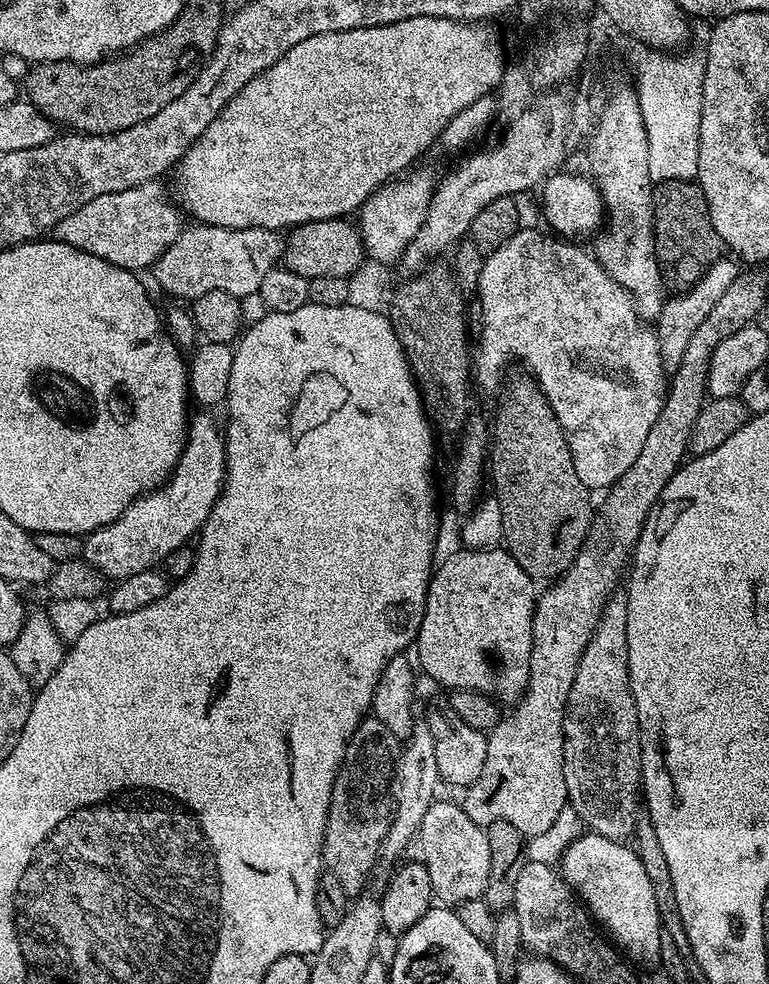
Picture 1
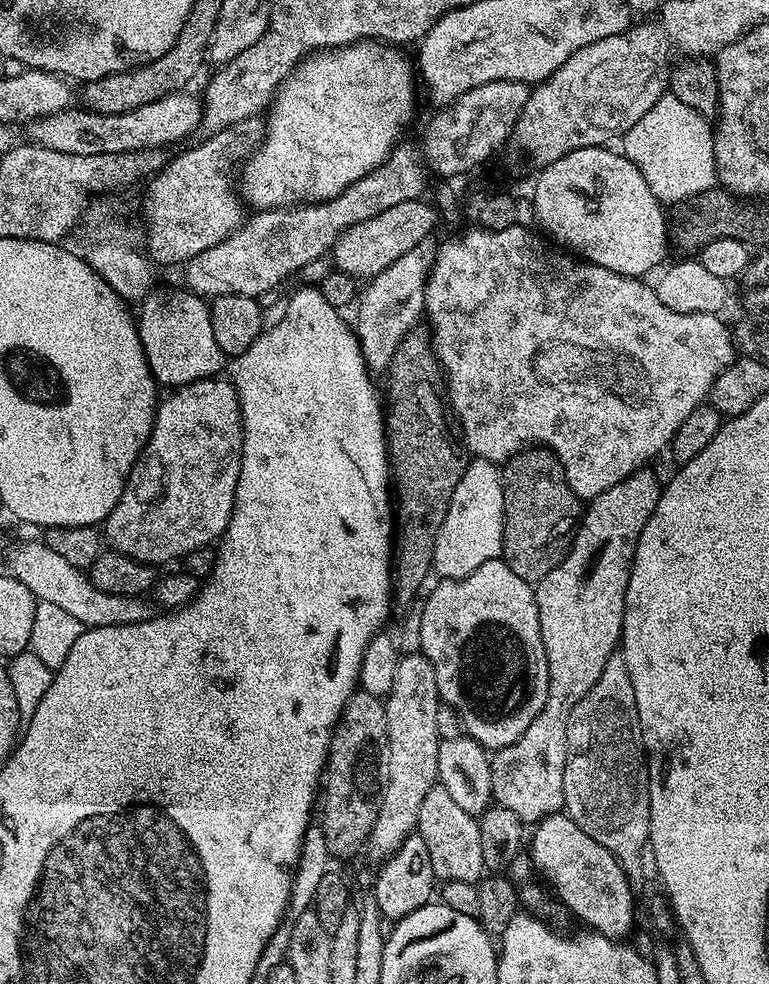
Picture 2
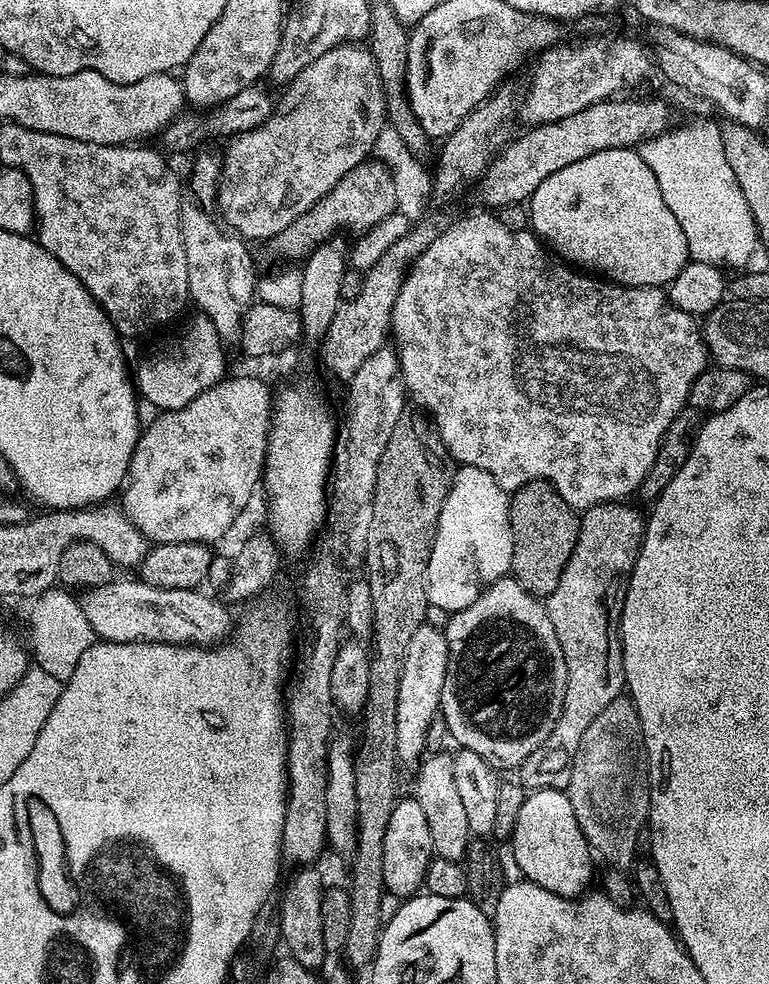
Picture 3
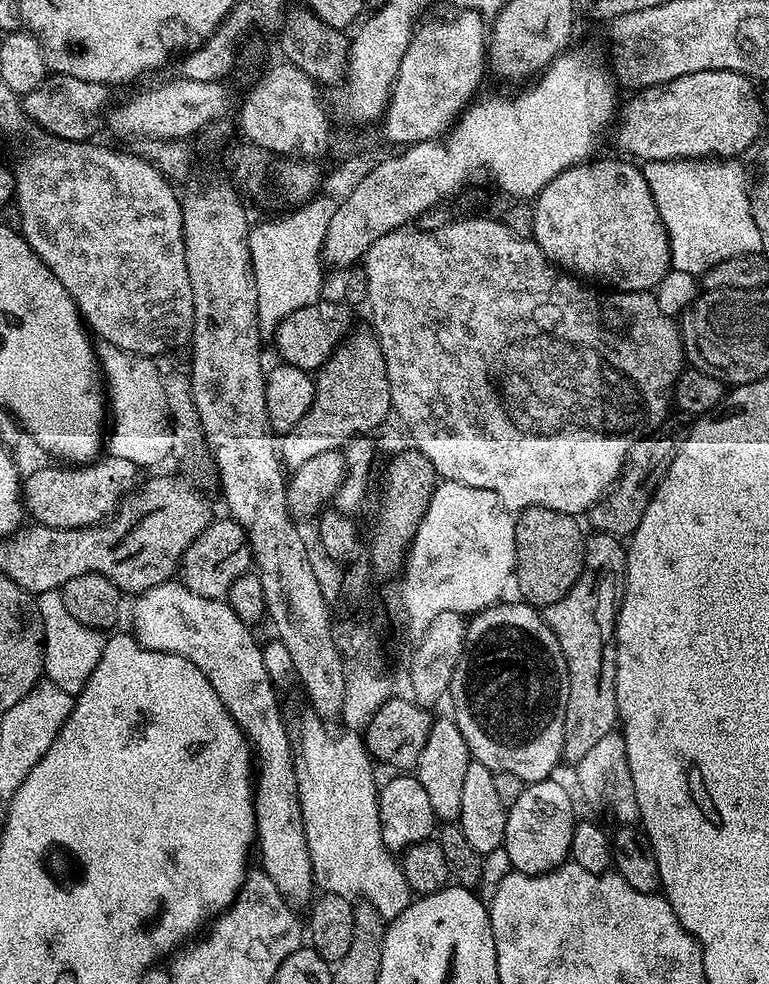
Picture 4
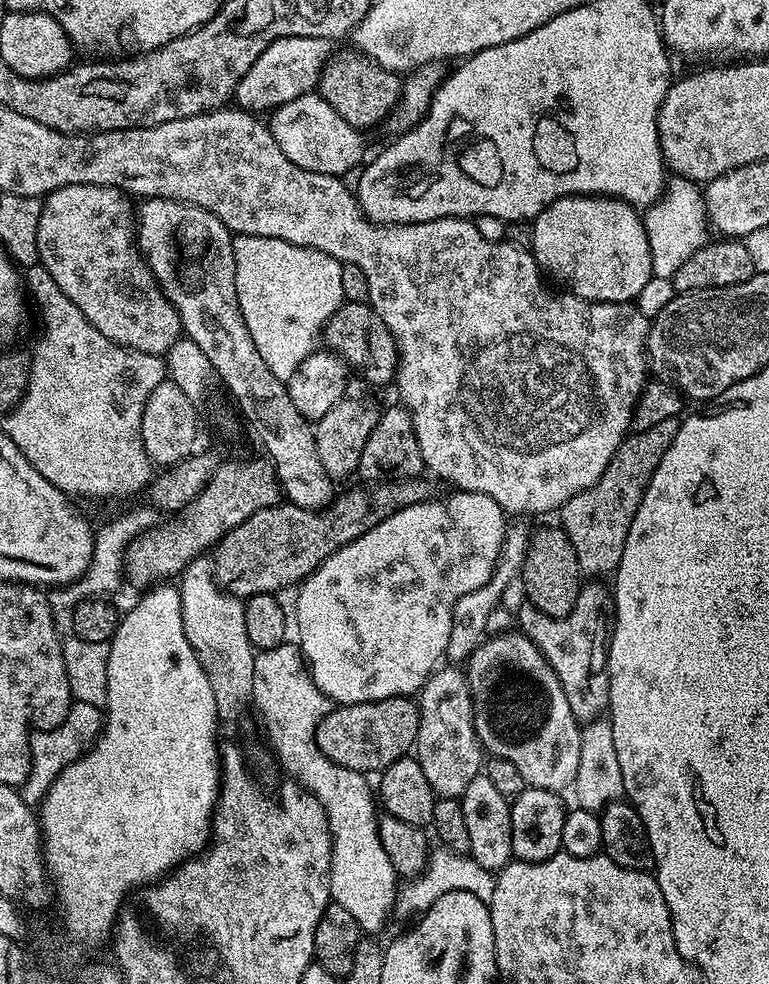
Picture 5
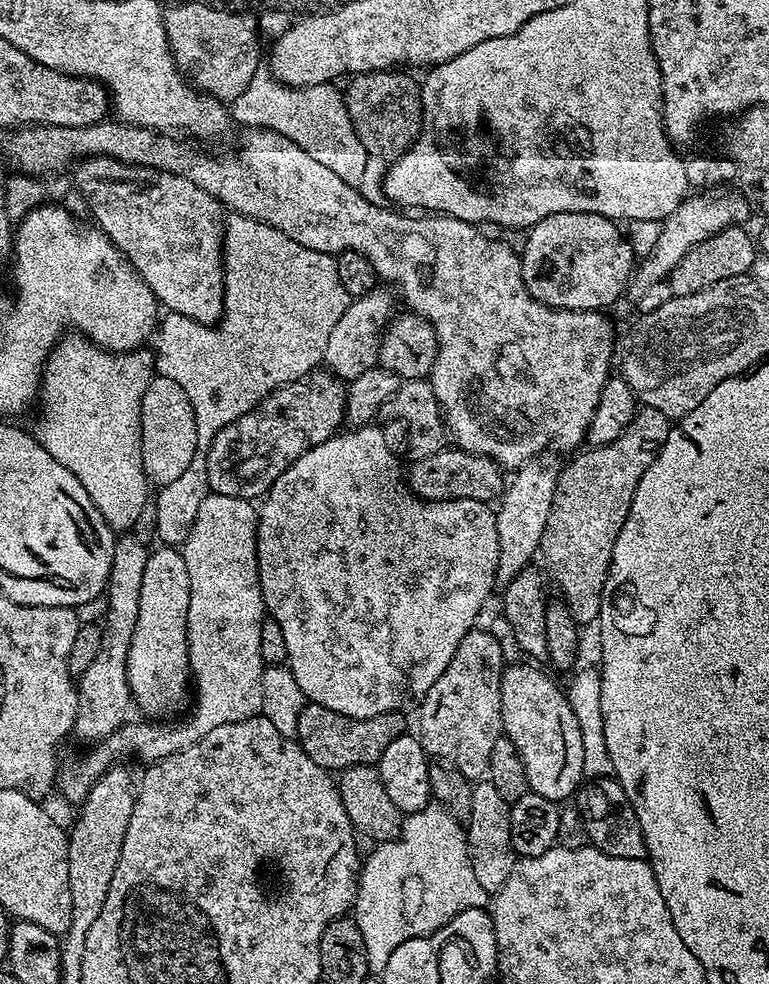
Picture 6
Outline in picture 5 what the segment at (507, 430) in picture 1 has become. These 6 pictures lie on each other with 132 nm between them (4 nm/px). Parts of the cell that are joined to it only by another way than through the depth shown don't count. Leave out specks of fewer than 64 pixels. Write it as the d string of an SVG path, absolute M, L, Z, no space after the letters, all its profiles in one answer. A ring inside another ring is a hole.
M540 528L531 533L528 553L522 573L522 585L527 603L550 618L562 618L574 610L574 602L582 587L582 573L574 548L570 546L568 535L563 528Z

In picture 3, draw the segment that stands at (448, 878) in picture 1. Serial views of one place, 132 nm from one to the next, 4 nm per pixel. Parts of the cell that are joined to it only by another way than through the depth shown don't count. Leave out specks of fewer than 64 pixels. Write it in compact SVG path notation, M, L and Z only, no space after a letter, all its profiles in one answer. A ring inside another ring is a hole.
M441 750L425 755L419 761L420 769L416 772L416 792L414 798L426 814L430 825L430 842L436 856L447 860L463 861L468 852L468 845L473 839L470 825L466 818L466 809L462 806L458 789L454 782L454 762L447 751Z

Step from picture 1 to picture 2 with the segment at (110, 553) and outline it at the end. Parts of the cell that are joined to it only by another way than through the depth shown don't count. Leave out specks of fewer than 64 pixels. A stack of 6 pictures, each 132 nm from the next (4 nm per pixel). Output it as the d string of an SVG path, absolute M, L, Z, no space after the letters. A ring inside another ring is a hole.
M209 378L182 385L157 403L150 438L128 475L118 506L114 506L106 521L106 540L115 551L143 564L161 566L171 560L183 561L194 550L215 545L228 529L242 466L244 423L236 387L222 379Z

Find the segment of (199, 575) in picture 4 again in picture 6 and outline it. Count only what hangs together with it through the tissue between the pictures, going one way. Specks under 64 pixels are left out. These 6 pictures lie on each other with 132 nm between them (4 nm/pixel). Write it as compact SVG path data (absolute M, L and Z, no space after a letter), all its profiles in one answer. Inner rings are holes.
M455 446L429 452L427 456L413 459L409 464L412 465L408 468L407 491L421 500L477 500L488 504L495 501L506 487L506 476L500 465L488 456L464 452Z

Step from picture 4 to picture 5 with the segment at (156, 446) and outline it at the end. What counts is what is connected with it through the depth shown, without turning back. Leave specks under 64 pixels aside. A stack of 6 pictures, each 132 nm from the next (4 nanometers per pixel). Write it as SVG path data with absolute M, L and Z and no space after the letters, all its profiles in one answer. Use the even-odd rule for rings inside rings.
M37 262L28 266L23 273L22 280L26 285L26 292L31 303L33 300L37 310L40 311L40 341L36 344L36 350L34 349L31 353L31 372L24 396L17 401L11 411L3 413L2 431L11 438L14 446L18 446L18 450L22 450L22 454L28 459L30 466L34 466L34 470L38 470L38 474L42 474L42 478L46 478L46 482L50 482L66 494L77 492L80 496L128 496L131 492L138 491L140 487L141 491L154 476L154 465L148 459L146 450L142 446L142 434L140 433L142 410L146 410L146 398L150 398L150 394L154 394L154 386L158 386L166 378L165 357L146 354L133 348L124 348L121 344L110 342L110 338L106 338L106 334L94 330L94 326L86 318L86 314L82 314L82 310L78 310L78 306L74 306L74 302L70 302L70 298L66 298L66 294L62 294L62 290L58 290L58 282L54 282L54 278L50 278L50 274L45 270L43 264Z

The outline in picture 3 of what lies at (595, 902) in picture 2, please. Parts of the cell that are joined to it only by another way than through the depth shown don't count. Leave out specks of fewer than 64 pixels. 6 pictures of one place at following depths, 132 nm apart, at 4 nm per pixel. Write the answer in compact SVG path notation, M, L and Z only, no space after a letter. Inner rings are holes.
M558 788L529 791L522 802L522 810L518 810L510 845L523 879L542 886L542 890L575 898L591 889L588 887L592 884L594 853L582 834L582 826L578 826L578 818L574 818L574 806L570 806L567 791Z

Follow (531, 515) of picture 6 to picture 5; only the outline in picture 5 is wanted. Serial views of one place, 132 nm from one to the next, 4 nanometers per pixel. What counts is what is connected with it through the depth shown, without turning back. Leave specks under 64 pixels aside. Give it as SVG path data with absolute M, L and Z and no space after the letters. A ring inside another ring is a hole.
M509 523L505 527L498 560L494 566L494 570L490 574L490 578L486 582L486 586L482 586L470 594L458 598L458 602L452 611L452 629L450 630L450 640L446 649L447 659L448 656L452 659L449 661L467 661L468 657L474 654L474 650L478 650L478 646L484 643L490 632L490 629L488 629L488 615L495 610L496 603L504 596L504 591L515 580L517 583L521 579L524 563L526 562L526 554L528 553L529 539L530 528L527 528L524 524Z

